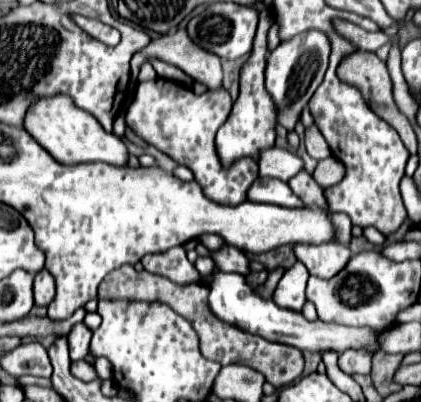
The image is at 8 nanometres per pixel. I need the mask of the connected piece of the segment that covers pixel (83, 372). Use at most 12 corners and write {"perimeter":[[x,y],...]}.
{"perimeter":[[79,360],[71,364],[71,372],[83,382],[99,378],[95,366]]}

